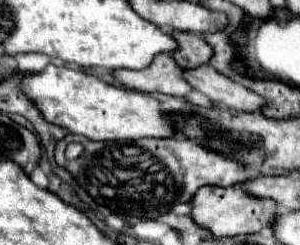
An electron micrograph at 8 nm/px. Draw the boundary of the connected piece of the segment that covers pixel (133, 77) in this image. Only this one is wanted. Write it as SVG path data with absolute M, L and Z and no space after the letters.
M160 53L154 57L154 61L140 71L130 71L130 69L118 69L112 73L116 81L120 81L124 87L142 91L142 93L166 93L166 95L176 95L182 97L186 95L192 87L180 77L180 67L168 53Z

